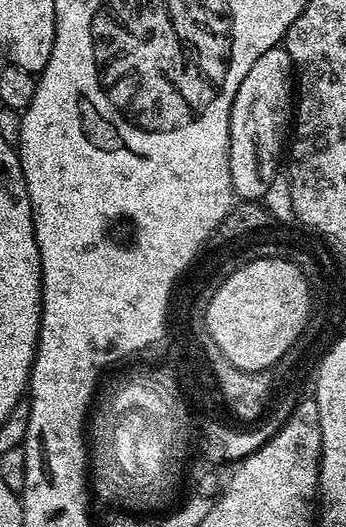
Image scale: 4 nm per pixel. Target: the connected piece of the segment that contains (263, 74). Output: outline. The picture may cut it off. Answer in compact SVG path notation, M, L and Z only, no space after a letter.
M286 48L265 51L249 75L241 79L229 115L229 175L236 198L263 199L273 179L281 173L279 156L285 153L285 138L293 121L293 66Z

